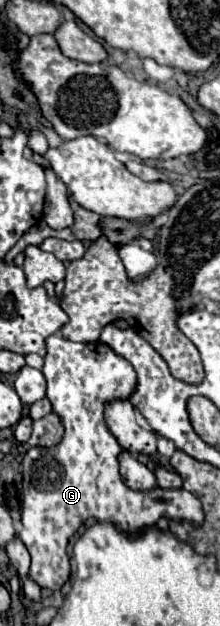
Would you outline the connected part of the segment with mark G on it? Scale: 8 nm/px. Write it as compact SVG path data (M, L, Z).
M51 335L47 339L43 375L47 379L47 397L53 405L53 411L63 421L65 439L51 449L31 447L21 463L23 465L23 509L21 509L23 531L19 533L19 537L31 555L29 575L39 583L39 587L49 587L51 591L55 591L61 589L63 583L69 579L71 567L67 559L67 541L77 533L77 529L89 517L95 517L97 521L111 521L125 533L137 533L143 527L151 527L161 517L203 523L203 509L193 493L185 489L161 489L161 487L155 487L151 491L133 491L123 483L119 475L117 455L123 449L117 443L117 439L109 433L103 421L103 403L109 399L127 399L133 393L137 385L137 375L127 359L119 357L117 353L113 353L111 347L103 343L73 343L63 339L61 335Z

